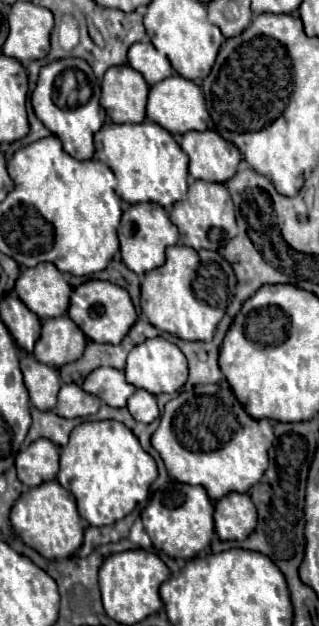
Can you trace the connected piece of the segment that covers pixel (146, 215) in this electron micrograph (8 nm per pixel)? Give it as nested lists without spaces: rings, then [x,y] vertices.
[[[134,203],[128,205],[122,213],[122,221],[118,227],[122,261],[134,273],[146,273],[164,263],[164,251],[178,241],[178,227],[168,219],[168,213],[158,203]]]

